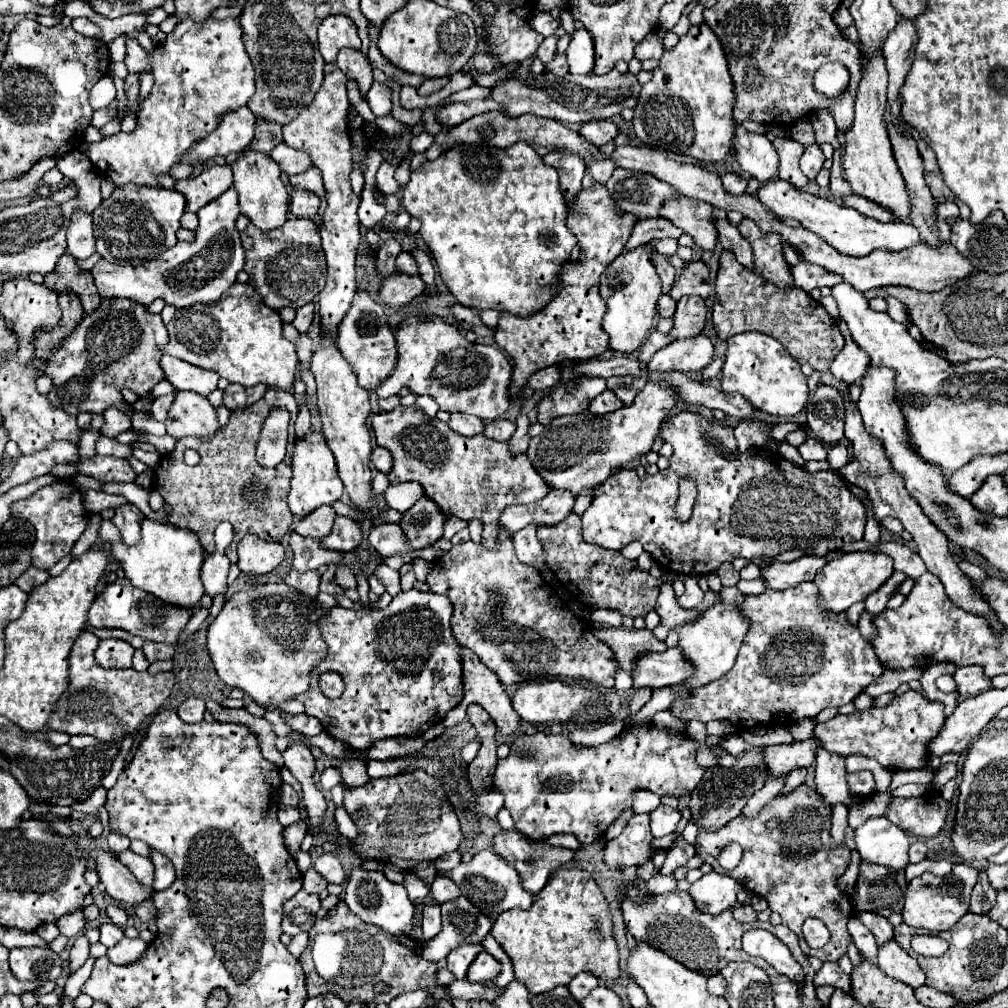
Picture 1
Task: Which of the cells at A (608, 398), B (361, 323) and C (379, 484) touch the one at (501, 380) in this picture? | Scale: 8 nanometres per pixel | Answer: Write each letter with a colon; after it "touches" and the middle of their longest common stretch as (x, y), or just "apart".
A: apart
B: touches (397, 358)
C: apart

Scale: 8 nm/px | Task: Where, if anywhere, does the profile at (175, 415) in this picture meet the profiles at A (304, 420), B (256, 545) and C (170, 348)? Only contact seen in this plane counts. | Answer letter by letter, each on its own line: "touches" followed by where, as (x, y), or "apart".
A: apart
B: apart
C: apart

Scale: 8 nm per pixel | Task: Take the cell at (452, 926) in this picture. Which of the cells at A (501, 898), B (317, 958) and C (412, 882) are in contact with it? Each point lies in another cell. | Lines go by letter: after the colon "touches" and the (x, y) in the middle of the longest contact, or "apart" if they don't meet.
A: touches (478, 907)
B: touches (424, 958)
C: apart

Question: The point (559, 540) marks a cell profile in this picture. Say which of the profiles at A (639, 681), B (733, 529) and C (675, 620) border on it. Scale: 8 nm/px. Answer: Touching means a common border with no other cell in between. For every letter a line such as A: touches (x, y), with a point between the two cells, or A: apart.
A: apart
B: touches (594, 543)
C: touches (656, 598)

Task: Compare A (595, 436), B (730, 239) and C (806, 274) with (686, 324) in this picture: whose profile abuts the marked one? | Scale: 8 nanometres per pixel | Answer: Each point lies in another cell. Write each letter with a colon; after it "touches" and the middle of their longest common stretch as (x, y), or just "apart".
A: apart
B: apart
C: apart

